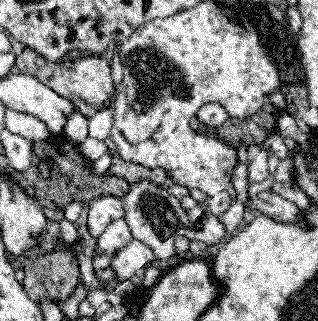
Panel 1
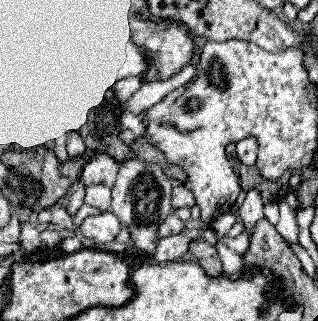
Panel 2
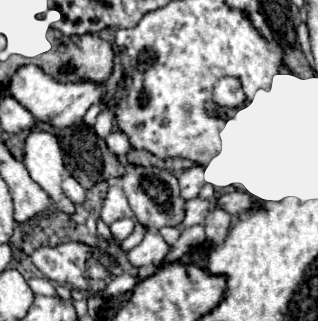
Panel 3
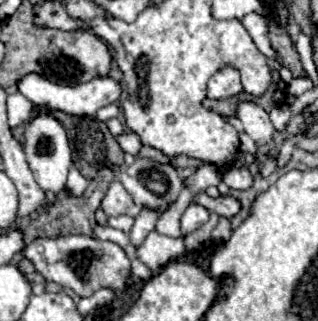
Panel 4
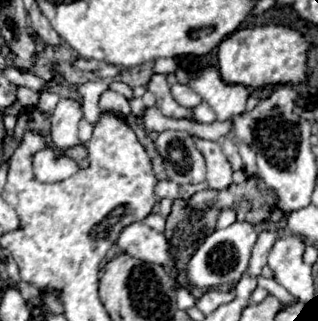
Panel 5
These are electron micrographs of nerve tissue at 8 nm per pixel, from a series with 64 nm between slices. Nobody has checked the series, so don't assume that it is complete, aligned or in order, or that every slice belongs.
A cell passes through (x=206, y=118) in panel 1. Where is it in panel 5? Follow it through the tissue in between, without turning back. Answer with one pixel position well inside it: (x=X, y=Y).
(x=48, y=165)

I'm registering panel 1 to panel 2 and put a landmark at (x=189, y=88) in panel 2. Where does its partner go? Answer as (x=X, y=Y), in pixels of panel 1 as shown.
(x=126, y=94)

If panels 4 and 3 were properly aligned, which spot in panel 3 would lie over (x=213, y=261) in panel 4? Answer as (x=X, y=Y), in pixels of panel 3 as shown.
(x=211, y=260)

